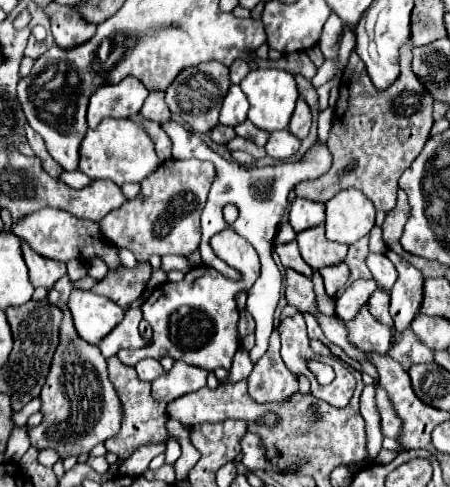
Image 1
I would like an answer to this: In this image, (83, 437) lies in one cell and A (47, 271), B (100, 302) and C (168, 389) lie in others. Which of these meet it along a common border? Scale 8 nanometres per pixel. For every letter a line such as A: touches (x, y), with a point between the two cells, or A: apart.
A: touches (58, 280)
B: touches (74, 323)
C: apart

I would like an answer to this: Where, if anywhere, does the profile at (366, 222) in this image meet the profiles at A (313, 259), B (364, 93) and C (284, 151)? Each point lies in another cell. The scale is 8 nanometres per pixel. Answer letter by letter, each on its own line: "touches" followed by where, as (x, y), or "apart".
A: touches (332, 240)
B: touches (357, 189)
C: apart

